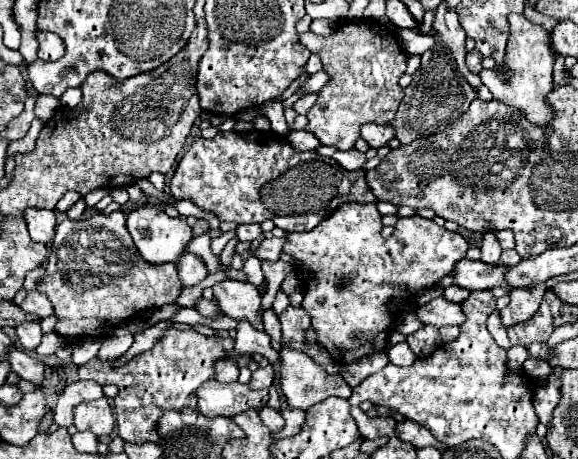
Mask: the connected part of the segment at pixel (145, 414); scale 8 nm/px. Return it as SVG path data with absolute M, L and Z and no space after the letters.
M168 327L164 337L154 345L154 349L134 357L128 365L114 371L112 361L102 363L100 359L92 359L86 365L78 367L80 379L94 379L100 385L114 383L120 393L114 399L114 413L118 435L130 443L158 443L158 433L154 433L154 421L162 417L164 411L196 407L198 399L194 391L204 383L214 379L214 361L234 355L238 367L246 367L250 363L250 355L234 353L234 339L230 337L204 337L194 330L178 330Z

